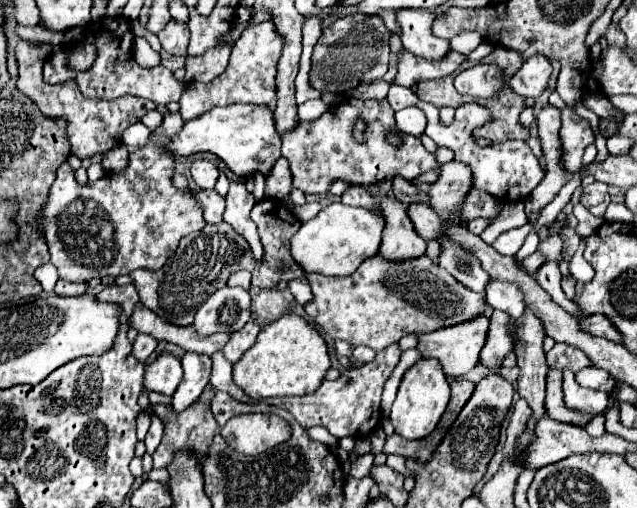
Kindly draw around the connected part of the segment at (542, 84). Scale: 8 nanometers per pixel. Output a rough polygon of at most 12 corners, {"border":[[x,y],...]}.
{"border":[[532,55],[508,79],[522,97],[540,97],[550,81],[552,63]]}

